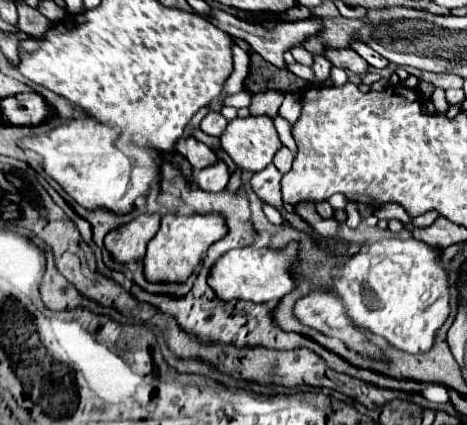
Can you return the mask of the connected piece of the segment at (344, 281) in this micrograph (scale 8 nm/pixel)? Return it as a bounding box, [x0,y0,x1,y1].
[334,239,450,353]

